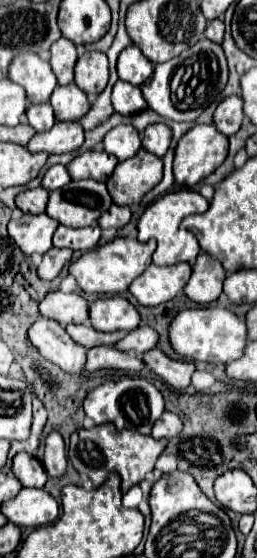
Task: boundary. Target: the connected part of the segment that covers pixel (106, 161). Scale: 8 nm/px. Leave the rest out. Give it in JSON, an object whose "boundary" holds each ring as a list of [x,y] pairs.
{"boundary":[[[89,150],[71,160],[67,166],[69,174],[73,180],[83,180],[83,178],[93,178],[107,182],[111,172],[117,166],[117,158],[113,154],[107,154],[105,150]]]}

